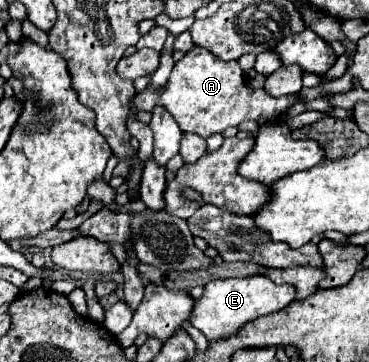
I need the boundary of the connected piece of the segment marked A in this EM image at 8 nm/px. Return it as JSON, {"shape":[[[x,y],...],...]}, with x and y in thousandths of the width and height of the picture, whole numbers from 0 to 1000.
{"shape":[[[520,127],[488,171],[477,171],[455,232],[444,249],[417,254],[407,238],[363,265],[363,293],[374,304],[412,304],[412,282],[444,282],[444,298],[472,320],[493,365],[520,365],[547,381],[569,370],[602,370],[623,348],[645,348],[661,331],[759,331],[775,320],[780,298],[802,282],[824,282],[808,260],[797,265],[732,265],[715,243],[678,243],[661,227],[661,193],[645,166],[591,166],[569,138]]]}

